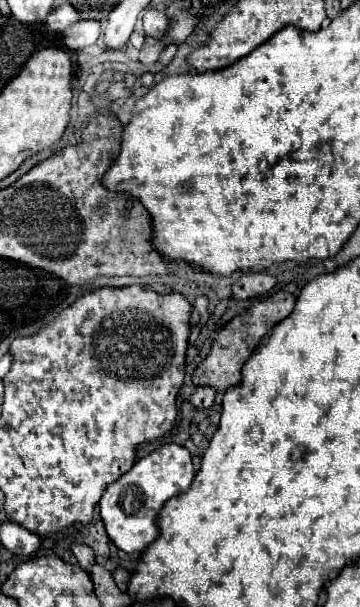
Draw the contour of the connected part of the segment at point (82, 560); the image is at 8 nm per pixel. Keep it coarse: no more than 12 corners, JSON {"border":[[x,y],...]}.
{"border":[[72,545],[82,569],[96,565],[96,555],[88,545]]}

